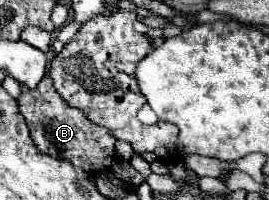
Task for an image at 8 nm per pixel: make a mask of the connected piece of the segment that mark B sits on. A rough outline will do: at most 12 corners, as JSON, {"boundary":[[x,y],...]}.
{"boundary":[[48,75],[18,107],[40,151],[110,170],[116,139],[56,93]]}

